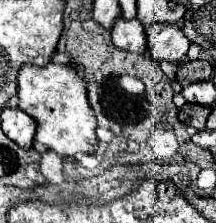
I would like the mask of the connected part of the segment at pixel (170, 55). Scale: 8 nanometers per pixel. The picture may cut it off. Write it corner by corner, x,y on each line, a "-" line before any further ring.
157,22
147,28
147,48
155,62
181,62
189,50
189,38
179,24

